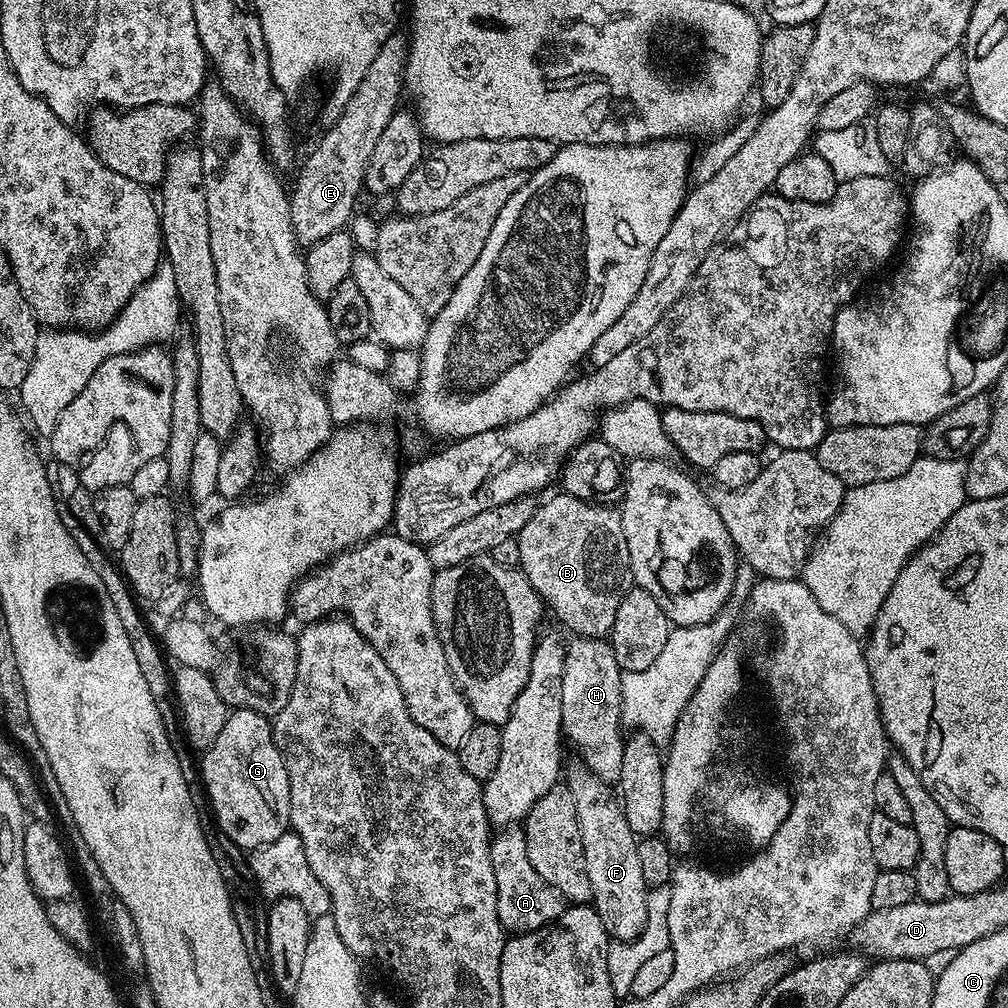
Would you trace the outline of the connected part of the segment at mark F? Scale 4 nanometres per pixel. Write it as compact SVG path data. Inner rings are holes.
M573 762L566 768L566 786L574 796L574 806L578 814L578 826L582 834L582 850L586 858L586 878L590 878L592 898L591 907L595 908L598 918L602 918L602 926L606 926L612 940L633 940L642 934L646 926L646 902L650 891L646 878L642 878L642 870L638 859L638 837L632 833L626 822L621 801L611 796L609 785L597 780L583 764Z

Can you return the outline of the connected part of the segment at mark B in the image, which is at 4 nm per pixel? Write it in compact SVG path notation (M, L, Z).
M567 494L552 496L548 501L537 503L534 514L526 526L522 526L519 536L515 537L516 552L520 555L519 571L524 573L524 577L534 586L534 590L540 595L541 601L547 606L550 612L554 612L558 619L569 628L572 636L589 636L595 640L607 637L614 626L614 614L618 614L618 606L622 606L622 598L628 592L633 583L632 563L630 562L630 550L626 546L626 534L622 530L622 518L620 517L620 508L609 506L607 504L592 504L588 500L579 500Z

